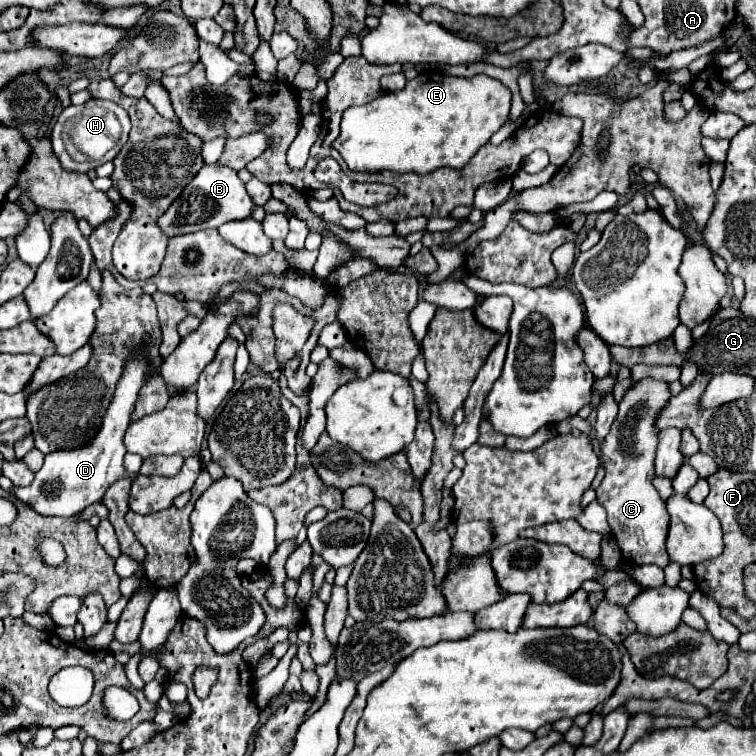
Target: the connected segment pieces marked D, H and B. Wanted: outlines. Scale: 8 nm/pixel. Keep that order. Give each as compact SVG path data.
M141 341L139 347L135 347L131 351L131 355L127 357L127 361L123 365L121 379L115 387L111 405L107 407L107 411L103 415L103 423L97 429L97 433L91 437L91 441L79 449L53 451L53 453L45 455L45 463L35 473L35 481L29 487L11 487L11 493L19 501L31 505L41 515L69 517L69 515L83 511L91 503L101 501L103 493L115 481L119 481L119 477L129 477L129 479L135 477L133 473L127 473L127 469L123 467L123 457L127 453L127 449L123 445L123 437L125 437L127 427L133 421L131 415L135 411L135 401L139 397L139 389L143 389L143 385L153 375L159 373L159 367L151 365L151 361L149 361L149 355L147 355L149 343L151 341Z
M89 99L83 105L69 105L61 111L57 121L51 127L51 145L55 157L61 161L61 167L67 171L87 173L107 161L113 161L115 155L127 143L131 123L125 109L111 101Z
M203 165L199 173L191 179L187 189L173 201L171 209L159 217L159 227L167 237L183 235L183 233L193 233L199 229L215 229L223 223L229 221L239 221L239 219L251 219L255 201L249 197L245 183L239 179L235 169L227 169L223 165Z

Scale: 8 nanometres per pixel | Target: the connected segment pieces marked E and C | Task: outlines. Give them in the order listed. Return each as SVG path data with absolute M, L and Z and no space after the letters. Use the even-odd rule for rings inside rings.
M423 71L413 81L407 81L403 91L385 93L383 97L367 103L355 105L343 113L341 135L333 143L333 147L341 153L343 161L353 171L379 171L389 169L397 173L431 173L439 167L461 169L473 157L473 153L489 141L493 133L497 133L511 109L511 91L497 79L489 75L473 75L473 77L449 77L439 75L435 71Z
M645 377L633 383L633 387L629 387L619 401L619 415L601 443L601 463L605 467L605 477L597 489L597 501L607 511L609 525L623 553L623 559L635 565L655 563L659 567L667 567L671 563L665 549L669 513L651 483L655 477L655 449L659 443L655 417L659 417L659 409L663 409L669 399L671 391L667 381Z

